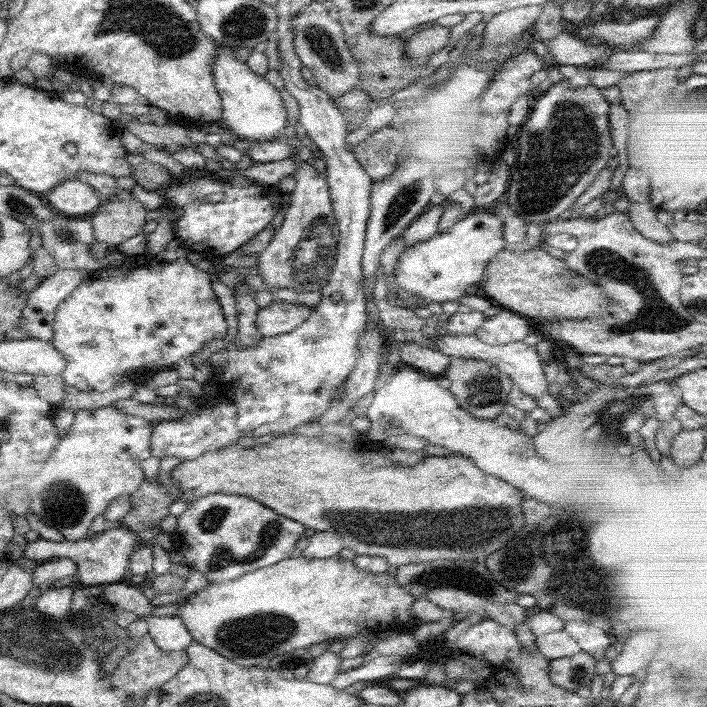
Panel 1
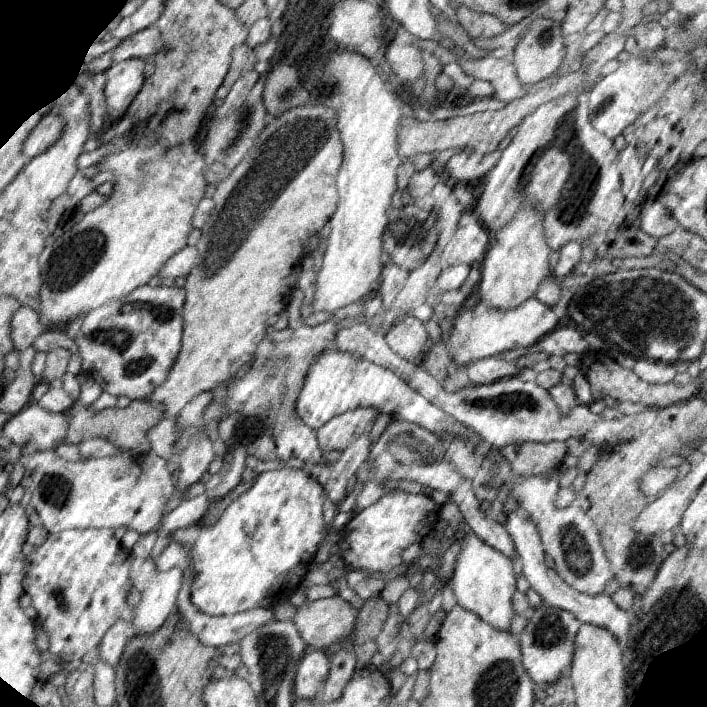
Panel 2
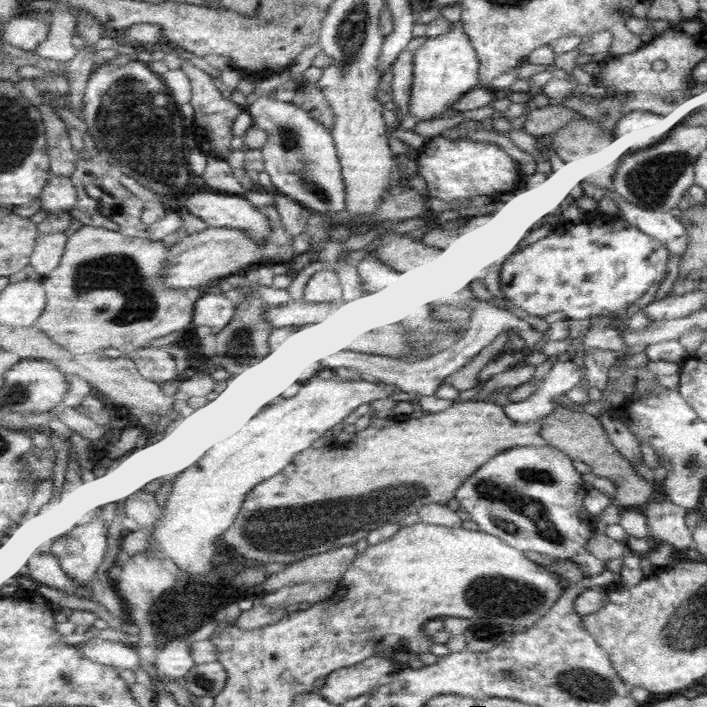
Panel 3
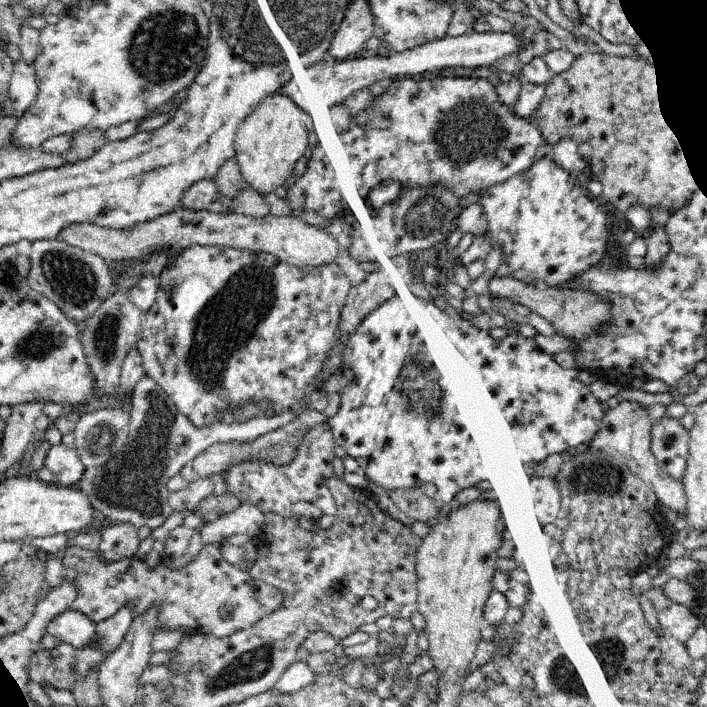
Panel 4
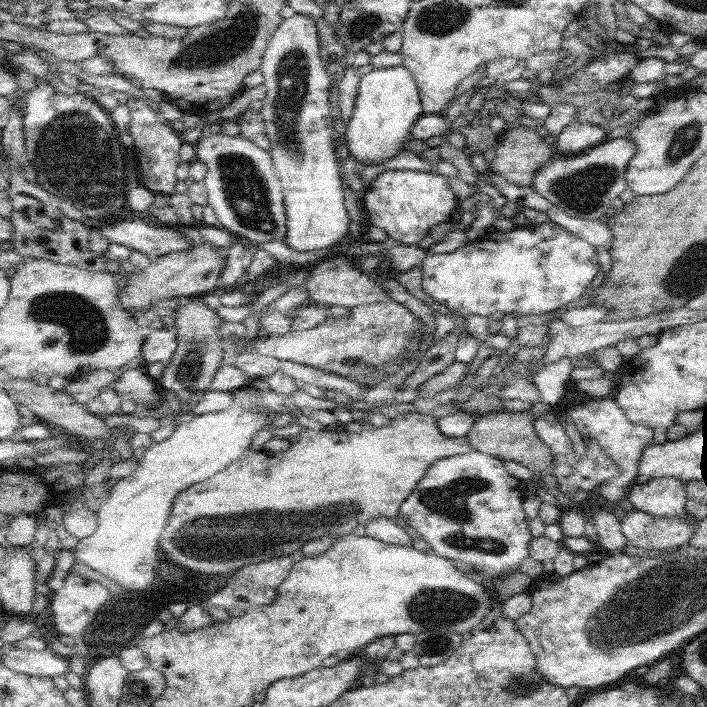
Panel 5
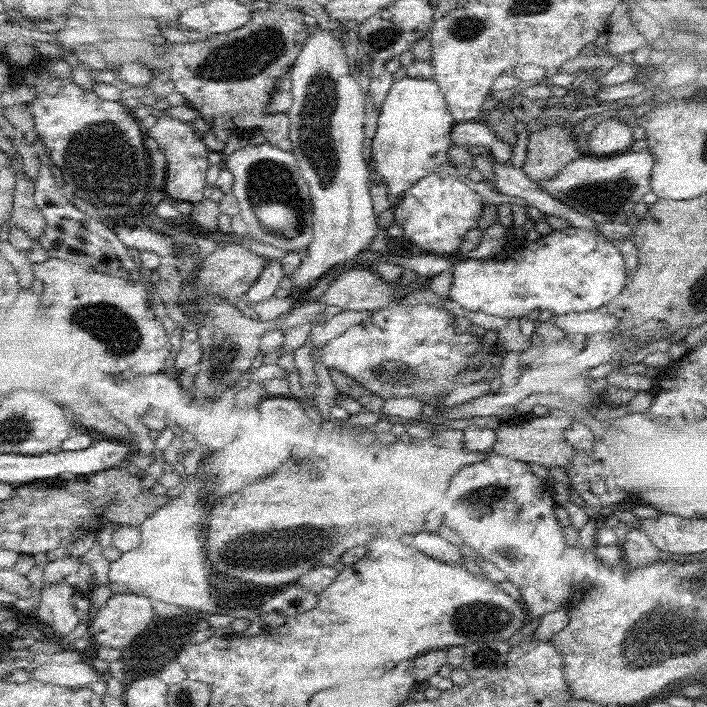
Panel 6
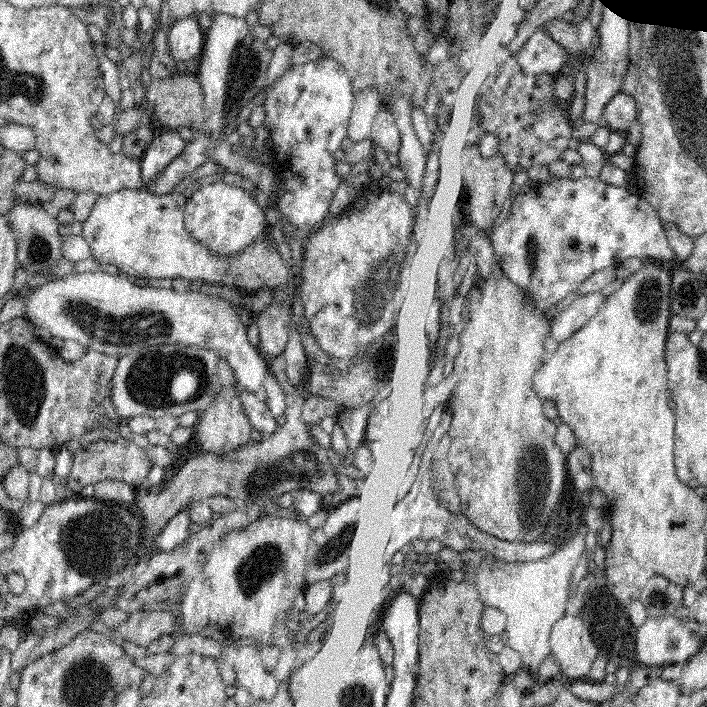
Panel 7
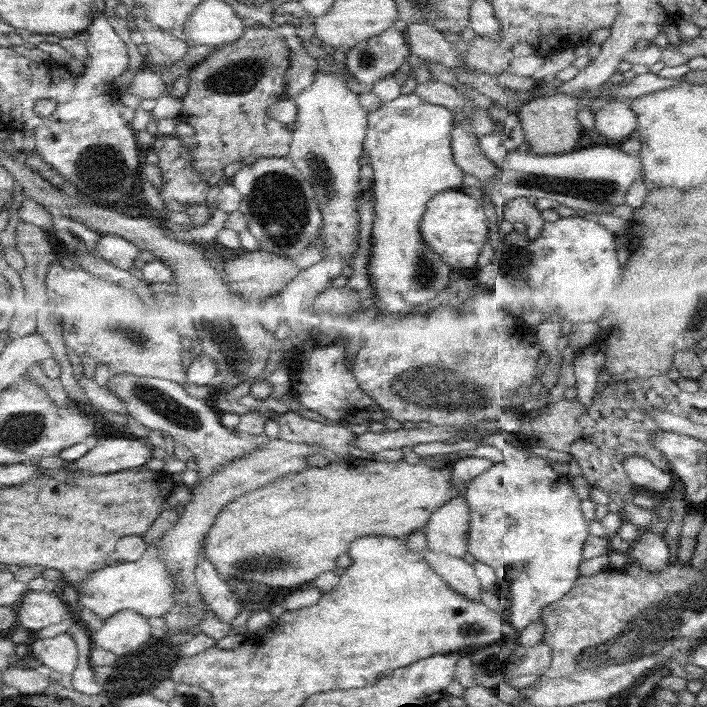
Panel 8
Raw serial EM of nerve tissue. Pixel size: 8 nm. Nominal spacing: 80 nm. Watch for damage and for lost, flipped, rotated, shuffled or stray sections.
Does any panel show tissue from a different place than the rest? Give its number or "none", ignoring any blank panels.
4

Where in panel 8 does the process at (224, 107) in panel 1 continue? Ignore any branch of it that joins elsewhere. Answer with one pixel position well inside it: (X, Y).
(410, 142)

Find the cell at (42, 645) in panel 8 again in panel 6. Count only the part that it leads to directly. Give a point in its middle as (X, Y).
(57, 608)

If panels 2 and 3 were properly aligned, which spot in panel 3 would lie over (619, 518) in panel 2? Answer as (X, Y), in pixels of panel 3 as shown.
(304, 8)

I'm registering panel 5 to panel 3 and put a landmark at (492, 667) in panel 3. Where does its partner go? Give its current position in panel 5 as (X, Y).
(437, 680)

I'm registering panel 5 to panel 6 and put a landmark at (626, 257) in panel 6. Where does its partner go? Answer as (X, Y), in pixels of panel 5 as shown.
(597, 250)

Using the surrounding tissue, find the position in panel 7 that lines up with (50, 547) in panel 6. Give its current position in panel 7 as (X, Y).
(484, 700)

